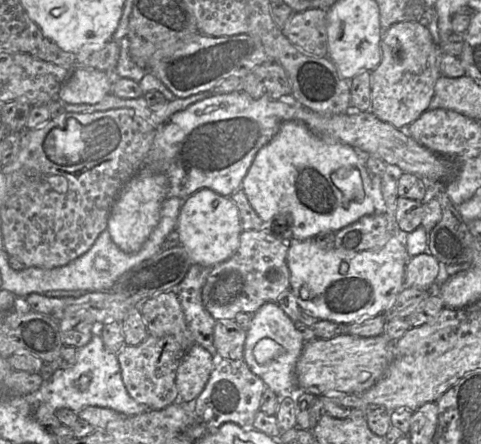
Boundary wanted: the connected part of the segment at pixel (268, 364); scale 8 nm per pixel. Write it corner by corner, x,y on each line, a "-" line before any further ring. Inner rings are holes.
277,302
263,304
253,315
246,331
243,359
251,372
263,380
266,387
280,399
293,397
299,392
296,382
296,364
305,342
295,323
279,307

